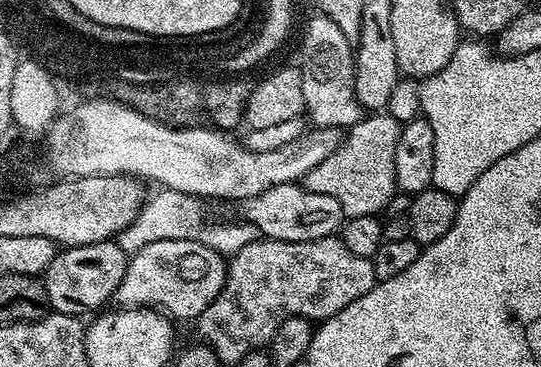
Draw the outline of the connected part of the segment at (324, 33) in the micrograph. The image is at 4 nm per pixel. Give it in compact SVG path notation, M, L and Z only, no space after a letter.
M323 16L315 22L312 33L307 34L307 39L309 41L304 46L304 66L301 74L305 78L302 92L307 121L312 121L311 125L316 128L351 128L362 117L359 109L352 110L356 80L353 43L344 35L342 28L338 28L338 24Z

